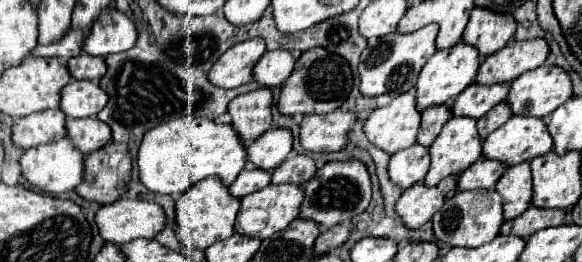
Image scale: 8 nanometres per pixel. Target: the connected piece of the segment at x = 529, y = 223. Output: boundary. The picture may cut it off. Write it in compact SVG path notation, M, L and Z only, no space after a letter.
M530 206L524 214L520 214L514 220L506 220L500 226L500 234L504 236L520 236L520 238L528 238L530 234L550 228L550 226L558 226L564 224L566 214L562 214L562 210L534 210L534 206Z

